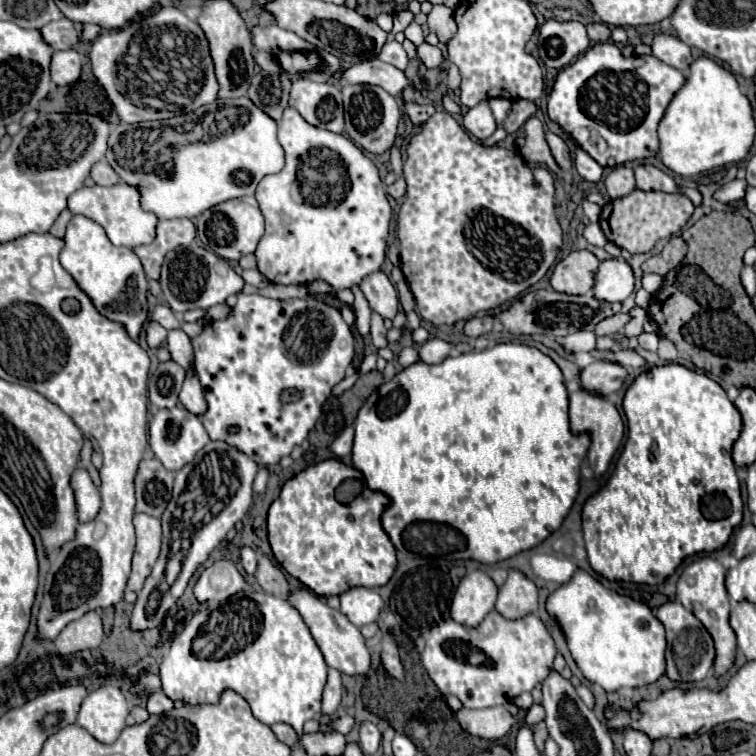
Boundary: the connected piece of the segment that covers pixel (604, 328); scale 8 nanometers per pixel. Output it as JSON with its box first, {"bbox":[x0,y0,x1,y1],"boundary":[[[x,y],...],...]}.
{"bbox":[594,313,624,335],"boundary":[[[618,313],[618,315],[612,315],[612,317],[602,319],[602,321],[596,325],[594,333],[596,333],[596,335],[612,335],[612,333],[620,331],[622,327],[624,327],[624,313]]]}

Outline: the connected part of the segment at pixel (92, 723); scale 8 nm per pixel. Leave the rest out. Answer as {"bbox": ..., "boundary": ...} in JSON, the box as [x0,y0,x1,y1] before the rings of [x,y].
{"bbox":[76,685,128,743],"boundary":[[[104,685],[90,691],[78,711],[76,723],[102,743],[114,743],[126,727],[128,703],[118,687]]]}

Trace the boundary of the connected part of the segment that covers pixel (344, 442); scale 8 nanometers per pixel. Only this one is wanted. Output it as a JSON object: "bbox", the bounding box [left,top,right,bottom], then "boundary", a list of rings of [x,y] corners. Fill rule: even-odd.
{"bbox":[332,425,354,457],"boundary":[[[350,425],[350,431],[348,433],[340,433],[336,439],[334,439],[334,443],[332,443],[332,453],[336,455],[336,457],[346,457],[350,451],[352,451],[352,441],[354,441],[354,427]]]}

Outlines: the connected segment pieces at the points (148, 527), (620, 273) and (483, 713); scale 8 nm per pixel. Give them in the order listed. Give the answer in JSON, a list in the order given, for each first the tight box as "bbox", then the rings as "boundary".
[{"bbox":[128,513,162,593],"boundary":[[[144,513],[134,515],[134,527],[136,527],[138,541],[136,541],[136,551],[132,559],[132,575],[128,581],[128,589],[138,593],[160,555],[162,531],[160,531],[160,519]]]},{"bbox":[594,259,634,301],"boundary":[[[624,259],[602,261],[594,273],[594,297],[600,301],[624,301],[634,291],[634,273]]]},{"bbox":[456,707,514,739],"boundary":[[[488,707],[488,709],[460,709],[456,719],[464,731],[482,739],[500,739],[514,725],[514,717],[506,707]]]}]

